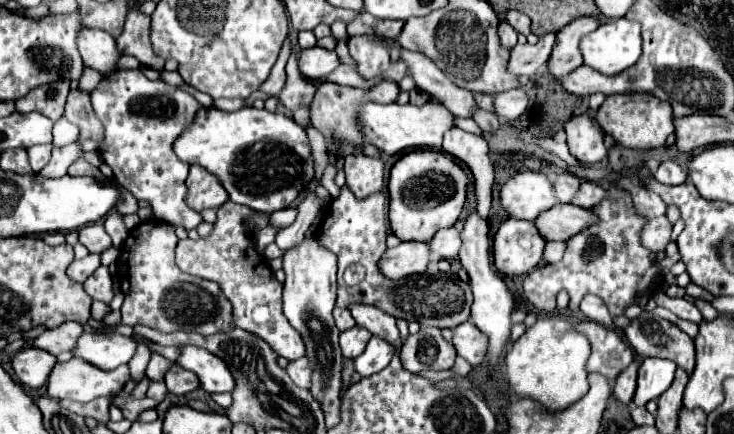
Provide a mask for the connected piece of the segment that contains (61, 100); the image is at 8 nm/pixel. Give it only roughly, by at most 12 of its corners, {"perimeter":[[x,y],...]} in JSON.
{"perimeter":[[67,81],[39,87],[17,99],[19,113],[37,111],[57,121],[63,115]]}

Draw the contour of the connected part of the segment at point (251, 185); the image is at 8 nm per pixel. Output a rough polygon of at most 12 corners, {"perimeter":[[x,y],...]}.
{"perimeter":[[201,109],[175,153],[259,213],[315,179],[305,129],[281,113]]}

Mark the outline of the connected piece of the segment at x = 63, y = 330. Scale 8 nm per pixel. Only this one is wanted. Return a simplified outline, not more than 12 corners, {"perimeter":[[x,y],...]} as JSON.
{"perimeter":[[67,321],[33,339],[51,355],[71,351],[83,327]]}

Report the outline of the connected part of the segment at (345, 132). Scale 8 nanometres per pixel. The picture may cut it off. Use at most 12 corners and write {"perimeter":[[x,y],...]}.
{"perimeter":[[321,83],[311,123],[325,139],[363,143],[355,109],[363,101],[395,103],[399,85],[371,89]]}

